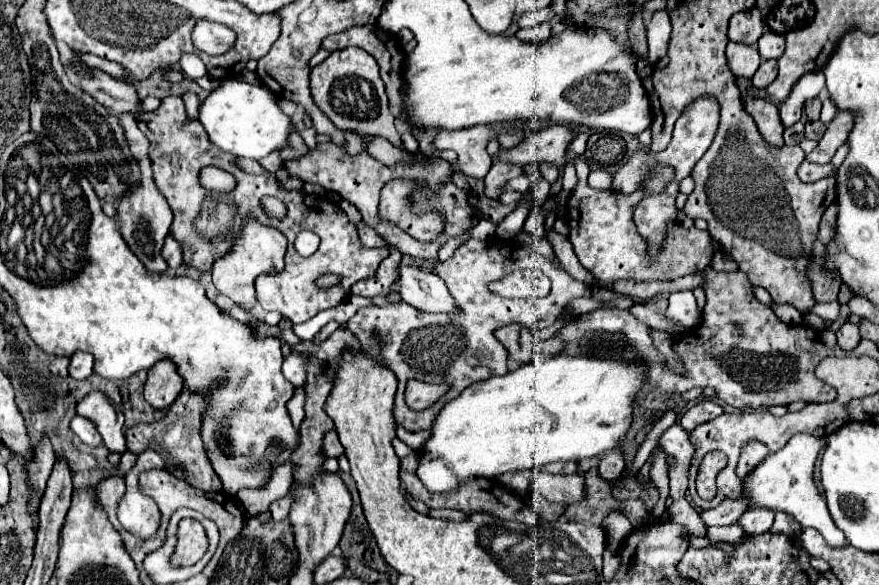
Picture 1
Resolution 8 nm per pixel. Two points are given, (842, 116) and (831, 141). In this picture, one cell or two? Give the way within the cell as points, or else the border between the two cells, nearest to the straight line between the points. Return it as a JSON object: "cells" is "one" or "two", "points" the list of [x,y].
{"cells":"one","points":[[834,129]]}

